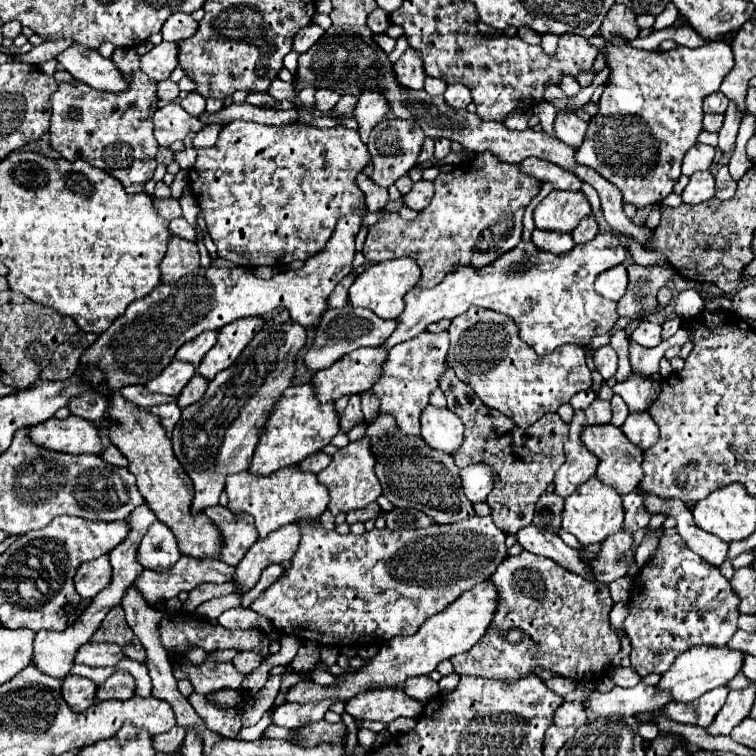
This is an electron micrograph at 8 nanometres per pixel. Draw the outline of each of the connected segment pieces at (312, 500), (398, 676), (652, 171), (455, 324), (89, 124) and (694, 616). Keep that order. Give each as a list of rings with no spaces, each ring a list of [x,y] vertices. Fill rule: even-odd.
[[[297,466],[281,468],[269,476],[257,476],[249,470],[243,470],[239,474],[227,476],[225,492],[229,496],[229,508],[233,512],[247,512],[255,518],[255,526],[259,530],[259,536],[265,538],[279,526],[287,526],[299,518],[307,516],[321,516],[323,510],[329,504],[329,492],[327,488],[317,480],[315,474],[301,472]]]
[[[485,580],[477,586],[473,586],[469,592],[463,592],[453,604],[449,604],[449,608],[445,608],[443,612],[431,616],[429,620],[425,620],[419,628],[417,634],[413,636],[397,636],[395,640],[391,640],[391,644],[383,644],[377,652],[375,658],[371,658],[369,666],[361,668],[355,674],[345,674],[343,682],[331,686],[331,688],[323,688],[315,682],[307,682],[301,680],[293,690],[289,690],[287,694],[287,702],[319,702],[325,698],[335,698],[341,702],[351,700],[353,696],[357,696],[359,692],[365,692],[367,686],[377,686],[377,688],[387,688],[387,686],[399,686],[403,684],[407,678],[411,676],[423,676],[423,674],[431,674],[437,664],[445,658],[453,658],[461,652],[471,650],[481,636],[487,632],[495,612],[497,612],[497,604],[499,604],[499,592],[497,586],[491,584],[491,580]]]
[[[613,40],[613,42],[607,44],[607,48],[603,50],[603,54],[607,56],[607,66],[611,68],[609,84],[607,84],[607,88],[605,88],[605,92],[603,92],[603,96],[601,96],[601,100],[599,100],[599,112],[597,112],[597,116],[591,118],[589,128],[587,128],[587,134],[585,134],[585,140],[583,140],[583,144],[579,146],[579,150],[577,150],[577,162],[583,164],[583,166],[593,168],[593,170],[599,172],[603,178],[607,178],[611,184],[615,184],[615,186],[621,190],[623,200],[625,200],[625,202],[631,202],[635,208],[653,206],[655,202],[659,202],[661,198],[665,198],[667,194],[673,192],[673,186],[675,186],[677,178],[681,176],[681,160],[683,160],[685,152],[687,152],[691,146],[695,146],[697,136],[699,136],[701,130],[703,130],[701,120],[703,120],[703,114],[705,114],[705,112],[703,112],[703,108],[701,108],[701,102],[703,102],[705,96],[717,92],[719,86],[721,86],[721,82],[723,82],[723,78],[731,72],[731,68],[733,68],[733,52],[731,52],[731,46],[725,44],[725,42],[707,42],[707,44],[703,44],[701,48],[693,48],[693,50],[679,46],[679,48],[669,50],[669,52],[647,52],[647,50],[637,50],[637,48],[627,46],[625,40]]]
[[[473,306],[451,322],[449,336],[451,336],[451,348],[447,354],[447,364],[455,370],[459,380],[471,386],[475,394],[483,400],[483,404],[509,416],[519,428],[529,428],[543,414],[557,412],[557,408],[561,404],[567,404],[573,394],[591,388],[591,370],[585,364],[585,350],[581,346],[567,344],[555,348],[551,354],[543,358],[535,356],[535,350],[519,338],[519,328],[515,326],[515,322],[505,314]]]
[[[115,48],[111,60],[130,83],[125,92],[99,92],[81,84],[79,80],[61,82],[57,92],[51,96],[51,146],[69,162],[85,160],[91,166],[105,170],[117,178],[127,194],[143,192],[147,180],[155,172],[157,140],[153,136],[153,114],[159,108],[157,82],[149,80],[140,68],[140,56],[135,48]],[[79,82],[79,84],[71,84]],[[69,110],[79,110],[77,118],[69,118]]]
[[[667,528],[655,556],[633,578],[625,630],[631,638],[631,668],[641,676],[663,674],[677,654],[699,646],[725,646],[737,632],[739,596],[719,568],[687,548],[675,528]]]

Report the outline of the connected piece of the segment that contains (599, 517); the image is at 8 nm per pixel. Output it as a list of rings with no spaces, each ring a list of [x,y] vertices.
[[[593,476],[585,484],[581,484],[571,496],[565,498],[565,508],[561,512],[561,526],[569,534],[573,534],[583,546],[589,546],[603,542],[607,536],[619,532],[623,528],[623,516],[625,514],[623,514],[621,496]]]

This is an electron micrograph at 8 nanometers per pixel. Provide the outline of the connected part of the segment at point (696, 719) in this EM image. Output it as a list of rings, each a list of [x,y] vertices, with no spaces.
[[[725,686],[715,688],[705,692],[703,696],[699,696],[697,700],[693,700],[693,704],[669,704],[663,710],[657,710],[653,714],[667,714],[671,720],[677,720],[681,724],[695,724],[701,728],[707,728],[717,712],[721,710],[721,706],[725,704],[729,690]]]

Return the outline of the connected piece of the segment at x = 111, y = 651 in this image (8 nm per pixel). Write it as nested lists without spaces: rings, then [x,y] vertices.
[[[85,644],[79,648],[75,662],[87,666],[115,666],[123,660],[123,652],[119,644]]]

